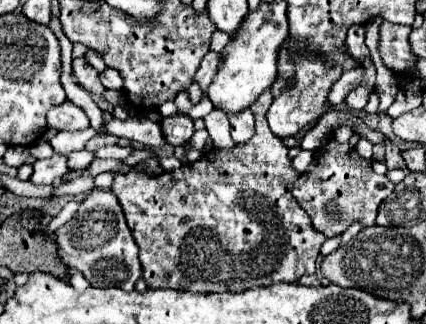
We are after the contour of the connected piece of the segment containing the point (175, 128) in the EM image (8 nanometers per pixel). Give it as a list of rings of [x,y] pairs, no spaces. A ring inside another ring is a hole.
[[[175,114],[171,118],[163,118],[161,130],[165,134],[165,142],[171,146],[183,146],[195,132],[193,120],[187,118],[187,114]]]

